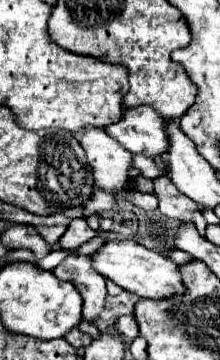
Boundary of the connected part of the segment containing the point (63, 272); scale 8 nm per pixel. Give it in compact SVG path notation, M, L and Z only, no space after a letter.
M78 254L66 256L54 268L54 274L60 280L68 280L68 282L72 282L78 288L78 292L84 298L82 320L84 322L94 322L100 316L100 312L104 310L106 286L104 286L104 276L98 274L90 266L88 256L78 256Z

